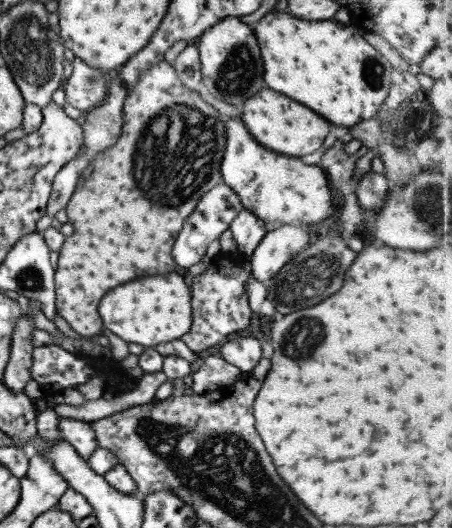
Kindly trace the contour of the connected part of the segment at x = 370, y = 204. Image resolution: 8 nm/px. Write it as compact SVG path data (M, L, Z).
M371 170L364 172L358 180L354 192L360 208L372 213L378 211L378 208L381 208L384 203L390 187L389 180L381 173Z

